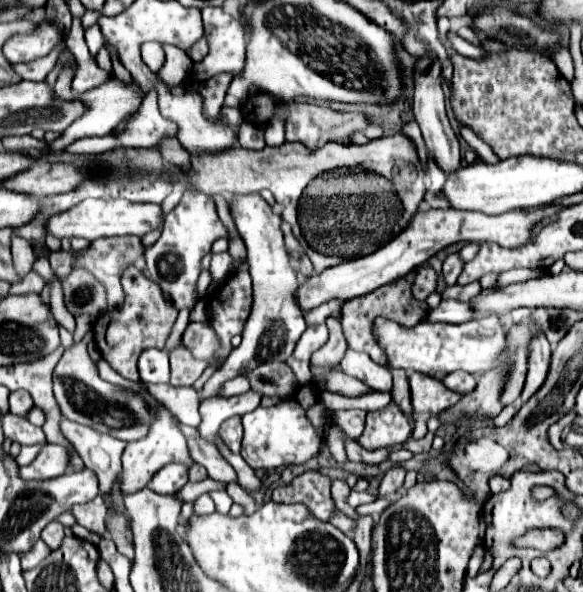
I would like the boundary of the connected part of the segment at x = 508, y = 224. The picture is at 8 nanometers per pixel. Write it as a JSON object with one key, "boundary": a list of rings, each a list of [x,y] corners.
{"boundary":[[[560,207],[536,211],[530,215],[526,215],[524,211],[518,211],[518,209],[502,213],[502,215],[484,215],[484,213],[476,213],[476,211],[456,211],[456,209],[416,211],[416,215],[410,219],[408,229],[402,229],[398,233],[398,237],[394,237],[394,241],[390,241],[390,245],[382,245],[374,253],[364,255],[360,259],[344,261],[336,267],[326,269],[322,275],[312,275],[308,281],[300,283],[298,303],[304,311],[310,311],[310,309],[318,307],[320,303],[326,303],[334,297],[348,301],[352,297],[366,295],[386,283],[396,281],[398,277],[404,277],[408,271],[412,271],[414,267],[420,267],[424,261],[428,261],[440,249],[444,249],[452,243],[458,243],[458,241],[466,241],[466,243],[468,241],[476,241],[476,243],[494,241],[502,247],[520,247],[528,241],[532,225],[536,221],[540,221],[542,217],[554,215],[556,211],[560,211]]]}

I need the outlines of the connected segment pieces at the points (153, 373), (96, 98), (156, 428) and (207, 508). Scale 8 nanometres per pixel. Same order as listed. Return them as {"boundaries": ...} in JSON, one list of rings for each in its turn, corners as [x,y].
{"boundaries":[[[[146,349],[138,359],[140,379],[146,383],[168,383],[170,381],[170,365],[168,353],[164,349]]],[[[112,77],[112,79],[108,79],[104,85],[100,85],[100,87],[96,87],[96,89],[92,89],[92,91],[88,91],[88,93],[82,95],[84,103],[90,105],[90,107],[86,107],[86,113],[84,113],[80,119],[76,119],[58,139],[54,139],[52,143],[46,143],[46,145],[48,145],[52,151],[64,151],[66,145],[74,143],[76,139],[112,133],[126,117],[130,117],[130,115],[140,107],[140,99],[142,99],[142,97],[144,97],[144,93],[142,93],[142,89],[140,89],[136,83],[124,85],[122,81],[118,81],[116,77]]],[[[104,359],[98,363],[98,371],[100,371],[100,377],[102,377],[102,379],[106,379],[106,381],[110,381],[110,383],[116,383],[116,385],[122,385],[122,387],[126,387],[126,389],[132,389],[132,391],[140,393],[140,395],[150,403],[150,407],[154,409],[154,415],[156,415],[156,421],[154,421],[150,433],[148,433],[144,439],[140,439],[140,441],[128,443],[126,449],[124,449],[124,455],[122,455],[120,493],[134,493],[134,491],[146,487],[148,481],[150,481],[150,477],[154,477],[154,473],[156,473],[158,469],[162,469],[164,465],[168,465],[168,463],[182,461],[182,465],[192,467],[194,461],[192,461],[192,457],[190,457],[190,453],[188,453],[186,437],[182,435],[182,431],[180,431],[178,425],[174,423],[174,415],[172,415],[168,409],[164,409],[160,403],[156,403],[156,401],[146,393],[144,387],[140,387],[140,385],[136,385],[136,383],[124,379],[124,377],[120,377]]],[[[200,495],[196,499],[196,505],[194,505],[194,513],[196,515],[204,515],[204,513],[208,515],[208,513],[214,513],[214,511],[216,511],[216,505],[208,495]]]]}

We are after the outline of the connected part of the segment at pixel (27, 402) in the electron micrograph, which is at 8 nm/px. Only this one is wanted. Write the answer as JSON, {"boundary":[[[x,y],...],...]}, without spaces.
{"boundary":[[[14,391],[14,393],[10,393],[10,413],[24,417],[26,411],[28,411],[32,405],[34,405],[34,403],[32,403],[30,393],[26,393],[26,391]]]}

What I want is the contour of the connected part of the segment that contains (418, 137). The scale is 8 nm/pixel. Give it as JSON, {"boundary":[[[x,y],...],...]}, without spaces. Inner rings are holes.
{"boundary":[[[408,121],[406,125],[402,125],[402,133],[408,135],[408,137],[416,143],[418,155],[420,155],[420,159],[422,159],[422,163],[424,163],[426,157],[428,157],[428,149],[426,149],[426,145],[424,145],[424,139],[422,139],[422,133],[420,133],[418,123],[416,123],[416,121]]]}

